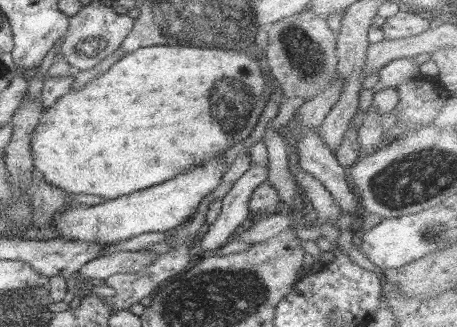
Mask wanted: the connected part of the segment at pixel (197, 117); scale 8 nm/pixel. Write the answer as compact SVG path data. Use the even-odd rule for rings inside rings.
M150 45L143 46L133 53L125 54L115 62L109 70L100 77L93 78L81 88L72 88L69 93L42 112L40 122L32 133L30 146L34 155L34 167L45 176L45 181L66 191L67 193L85 193L94 197L103 197L106 200L117 199L121 196L128 196L132 193L159 185L177 177L179 173L198 165L204 165L211 161L216 155L224 153L234 144L242 141L255 129L259 116L264 111L264 89L267 80L263 77L260 63L253 55L245 53L244 50L236 49L205 49L204 47L193 47L184 45ZM225 115L233 119L233 123L225 123Z

